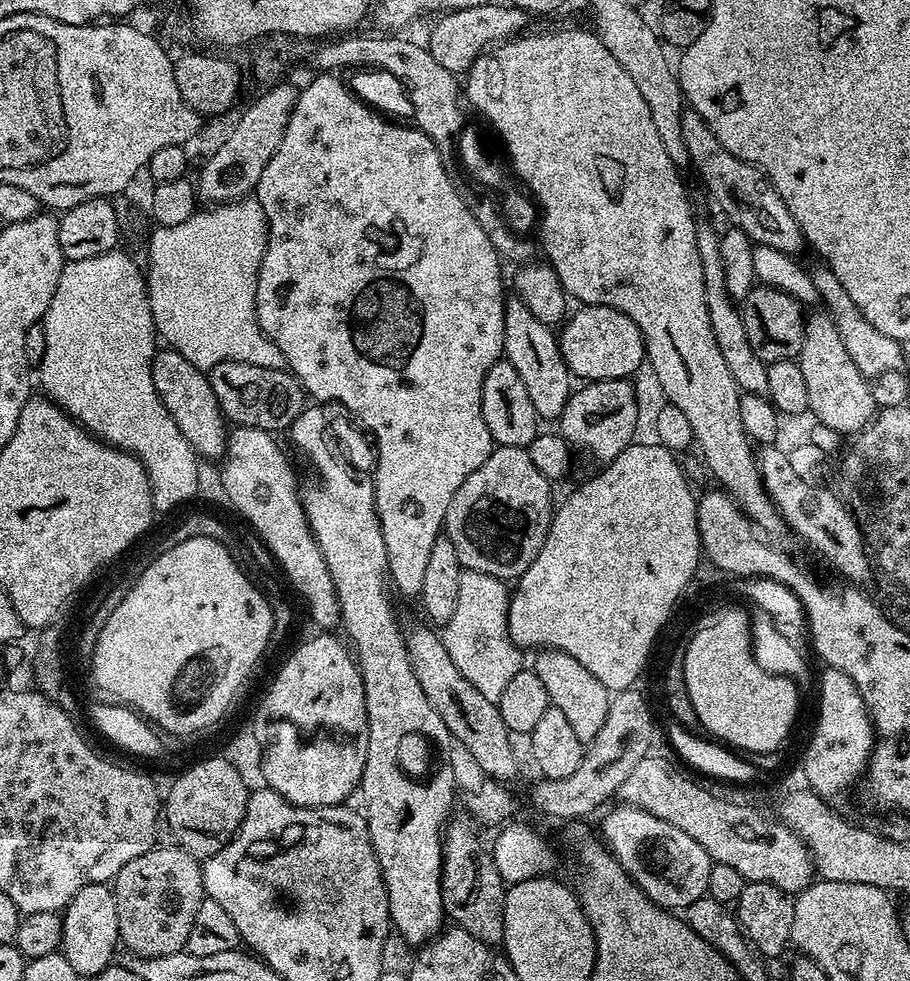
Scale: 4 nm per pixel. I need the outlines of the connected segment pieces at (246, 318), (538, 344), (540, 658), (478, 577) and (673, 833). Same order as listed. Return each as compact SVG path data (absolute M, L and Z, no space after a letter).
M245 198L242 200L234 200L230 204L218 204L204 210L198 210L190 218L186 218L186 222L182 222L182 226L170 226L162 228L153 227L151 230L152 237L148 240L148 268L146 264L146 283L148 285L148 301L150 302L150 314L152 321L156 327L159 339L164 340L169 349L178 354L182 354L182 358L186 358L186 362L194 362L194 366L205 370L211 370L218 362L226 362L227 360L237 360L238 362L246 362L254 366L262 366L263 368L284 368L284 355L282 350L278 350L278 346L274 346L274 342L269 336L266 336L260 328L260 323L256 317L256 283L258 282L258 273L262 266L262 258L264 251L268 245L268 219L262 210L262 206L255 198Z
M515 294L509 295L504 302L504 356L512 363L514 370L518 370L518 374L522 374L526 394L530 394L530 403L534 406L537 417L541 421L559 421L562 410L574 391L573 377L568 371L566 362L560 357L560 342L557 333L549 325L538 322L538 318L534 318L534 314L530 314L526 302L522 302L520 297Z
M545 648L535 653L536 664L534 670L542 686L546 686L549 705L562 710L562 715L568 719L574 734L585 742L591 742L598 732L602 730L602 724L606 722L610 693L582 662L570 658L570 654L560 652L556 648Z
M464 570L460 573L458 585L458 606L454 618L443 625L442 639L450 659L462 678L479 690L485 698L499 701L506 686L522 670L521 649L512 643L508 633L508 601L510 588L505 581L478 570Z
M631 806L619 807L609 807L603 813L605 816L600 824L599 835L630 879L659 908L685 910L692 902L706 895L714 863L706 850L702 850L702 846L698 846L690 834L682 834L678 826L670 826L670 822L654 818L654 814L646 810Z

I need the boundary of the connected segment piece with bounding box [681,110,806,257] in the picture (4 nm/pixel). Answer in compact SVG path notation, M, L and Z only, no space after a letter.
M691 110L681 112L682 138L686 142L688 159L691 167L696 167L698 175L704 179L710 195L716 204L728 215L728 224L740 228L756 244L774 247L783 254L795 257L798 252L805 251L806 241L798 222L794 222L794 214L782 202L778 190L772 181L756 167L740 160L718 138L714 138L714 130L706 126L706 122L698 113Z

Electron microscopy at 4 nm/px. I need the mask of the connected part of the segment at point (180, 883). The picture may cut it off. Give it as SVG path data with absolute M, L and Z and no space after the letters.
M157 846L138 858L130 858L114 881L118 906L120 944L133 956L165 956L185 951L194 914L206 899L201 861L185 848Z

